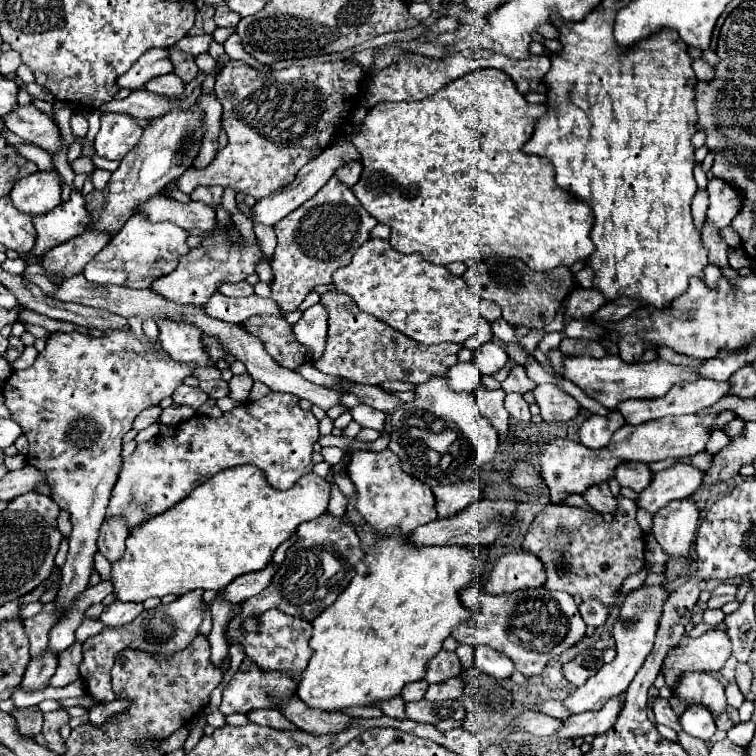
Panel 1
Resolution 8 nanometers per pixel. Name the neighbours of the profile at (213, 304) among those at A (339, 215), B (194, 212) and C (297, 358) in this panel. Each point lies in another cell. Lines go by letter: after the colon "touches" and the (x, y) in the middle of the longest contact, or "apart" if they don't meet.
A: touches (277, 303)
B: apart
C: touches (261, 314)

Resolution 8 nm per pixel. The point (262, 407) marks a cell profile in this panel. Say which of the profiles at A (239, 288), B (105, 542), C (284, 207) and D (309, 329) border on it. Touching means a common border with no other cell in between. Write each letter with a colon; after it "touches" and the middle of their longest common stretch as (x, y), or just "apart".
A: apart
B: touches (120, 516)
C: apart
D: apart

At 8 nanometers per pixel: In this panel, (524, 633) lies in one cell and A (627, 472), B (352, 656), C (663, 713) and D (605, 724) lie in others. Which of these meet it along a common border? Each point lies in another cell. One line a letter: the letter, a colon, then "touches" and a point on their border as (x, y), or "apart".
A: apart
B: touches (465, 607)
C: apart
D: apart

